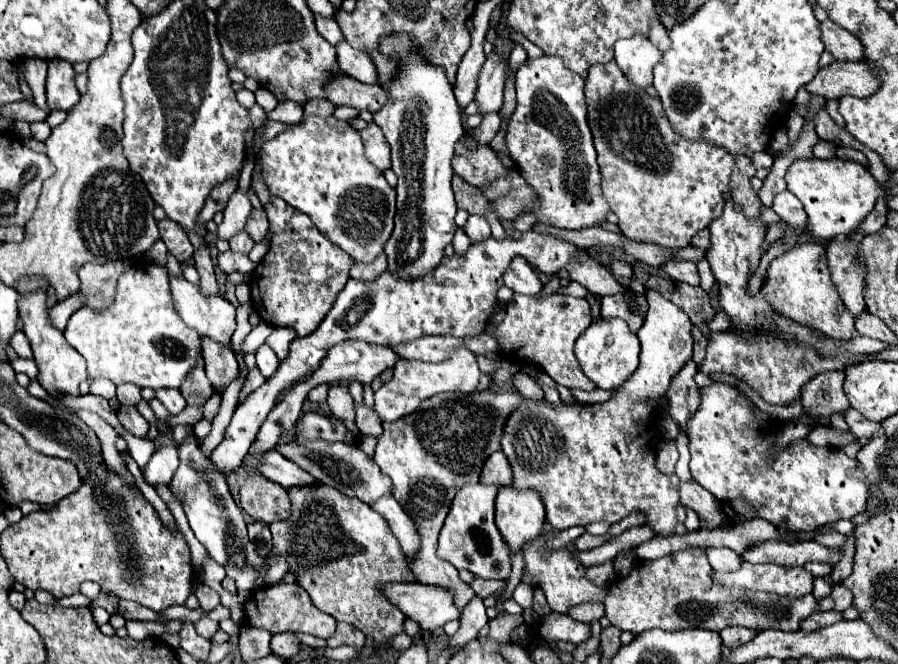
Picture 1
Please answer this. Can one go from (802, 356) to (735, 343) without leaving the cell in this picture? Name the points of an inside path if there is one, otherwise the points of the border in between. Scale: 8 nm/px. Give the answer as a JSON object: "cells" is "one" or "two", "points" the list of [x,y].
{"cells":"one","points":[[767,350]]}

